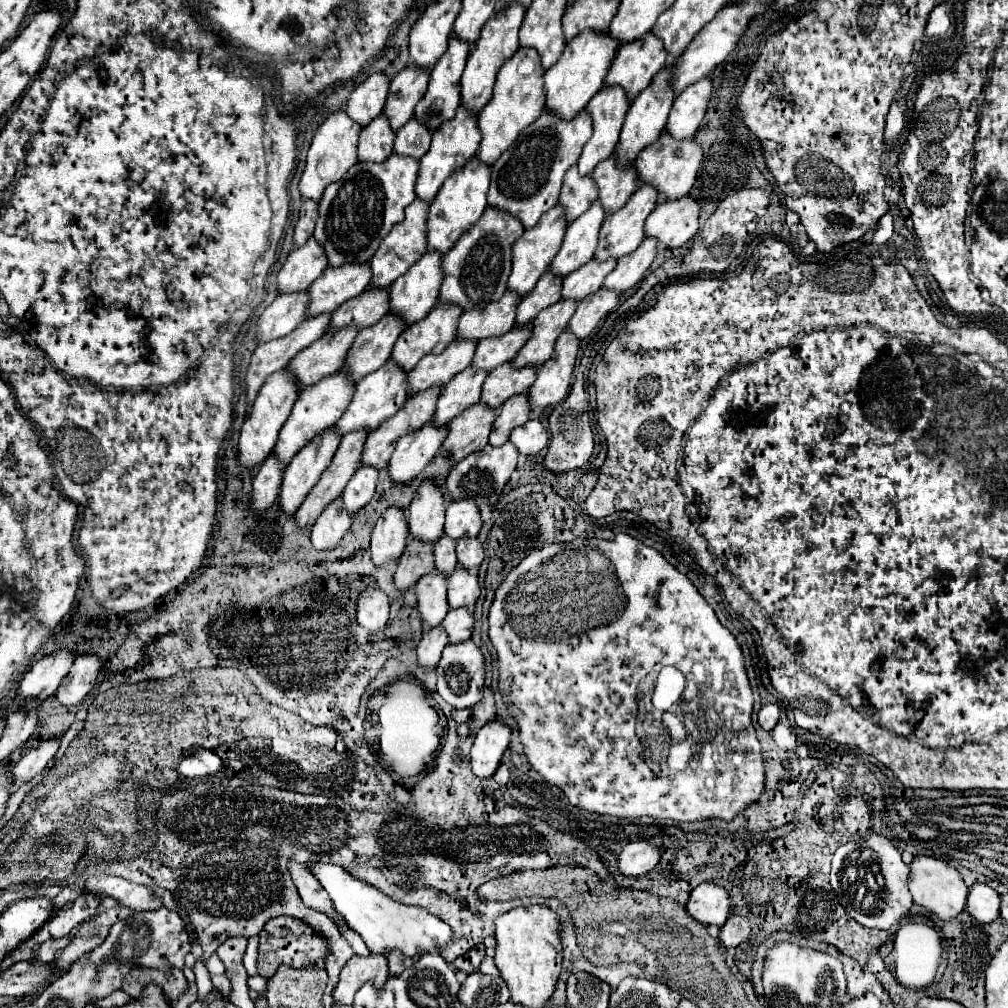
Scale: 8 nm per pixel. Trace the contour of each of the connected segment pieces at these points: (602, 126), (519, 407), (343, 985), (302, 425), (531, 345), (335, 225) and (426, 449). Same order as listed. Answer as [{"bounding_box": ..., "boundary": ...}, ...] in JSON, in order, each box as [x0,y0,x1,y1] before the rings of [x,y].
[{"bounding_box":[578,86,630,176],"boundary":[[[618,86],[602,88],[586,104],[586,112],[592,118],[594,134],[586,142],[582,156],[578,160],[578,172],[582,176],[588,176],[598,166],[598,162],[612,156],[628,106],[630,102],[626,100],[626,94]]]},{"bounding_box":[488,394,530,446],"boundary":[[[518,394],[516,398],[508,398],[508,402],[502,404],[502,408],[500,408],[500,416],[492,424],[492,432],[490,432],[488,444],[502,446],[504,442],[508,442],[510,432],[516,426],[526,424],[528,418],[530,418],[528,396],[526,394]]]},{"bounding_box":[334,954,388,1006],"boundary":[[[372,954],[368,958],[364,956],[354,956],[340,972],[340,982],[334,988],[334,1002],[352,1006],[354,994],[366,984],[372,982],[376,988],[382,986],[388,978],[388,964],[386,956]]]},{"bounding_box":[272,370,354,466],"boundary":[[[340,370],[330,374],[330,378],[322,378],[316,386],[310,386],[310,388],[302,390],[296,404],[294,404],[294,408],[292,408],[292,414],[288,416],[286,424],[280,430],[278,442],[276,442],[274,450],[272,450],[272,456],[278,458],[280,464],[288,466],[290,460],[298,454],[298,450],[302,450],[308,442],[312,442],[320,432],[334,426],[334,422],[344,414],[346,406],[350,404],[352,394],[354,394],[354,384],[350,384],[342,376]]]},{"bounding_box":[512,300,578,370],"boundary":[[[560,300],[554,306],[542,310],[532,322],[530,340],[516,354],[512,366],[518,370],[526,366],[534,366],[534,368],[542,366],[542,362],[546,362],[552,356],[554,342],[564,332],[568,320],[574,316],[576,306],[578,304],[574,300]]]},{"bounding_box":[314,154,418,268],"boundary":[[[390,154],[382,164],[374,164],[374,162],[354,164],[348,170],[348,174],[344,174],[338,182],[332,182],[328,186],[328,190],[324,192],[318,204],[318,222],[314,230],[314,240],[324,248],[324,254],[332,268],[352,264],[352,262],[354,264],[370,262],[370,258],[374,256],[374,252],[378,250],[386,234],[394,228],[394,224],[402,222],[406,206],[410,206],[416,200],[416,194],[414,194],[416,174],[418,174],[418,162],[414,158]]]},{"bounding_box":[388,422,446,484],"boundary":[[[430,422],[418,432],[402,436],[388,462],[390,480],[394,484],[410,484],[436,456],[446,436],[446,428],[436,428]]]}]

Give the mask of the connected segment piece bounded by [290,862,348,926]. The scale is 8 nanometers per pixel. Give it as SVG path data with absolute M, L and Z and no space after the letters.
M292 862L292 864L290 864L290 874L294 876L298 894L300 894L300 898L304 900L306 906L310 906L310 908L314 908L314 910L318 910L318 912L324 912L326 916L330 916L332 920L336 920L336 922L342 924L342 926L348 926L346 920L344 920L344 916L332 906L328 892L320 886L320 882L318 882L310 872L306 872L300 864Z

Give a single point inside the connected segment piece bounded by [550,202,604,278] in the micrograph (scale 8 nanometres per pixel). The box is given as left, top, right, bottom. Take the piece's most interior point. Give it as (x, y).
(579, 244)

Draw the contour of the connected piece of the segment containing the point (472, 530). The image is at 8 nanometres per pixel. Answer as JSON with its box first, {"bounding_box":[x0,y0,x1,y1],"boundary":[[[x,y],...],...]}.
{"bounding_box":[444,500,482,538],"boundary":[[[472,500],[450,502],[446,510],[446,526],[444,532],[448,538],[474,538],[482,528],[480,512]]]}

